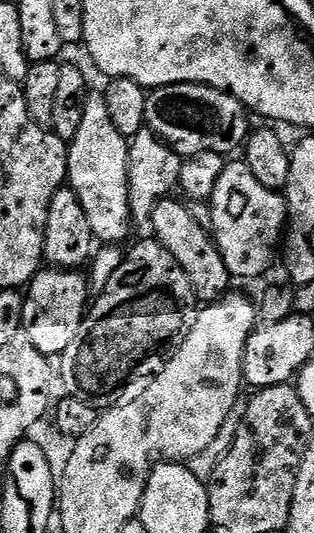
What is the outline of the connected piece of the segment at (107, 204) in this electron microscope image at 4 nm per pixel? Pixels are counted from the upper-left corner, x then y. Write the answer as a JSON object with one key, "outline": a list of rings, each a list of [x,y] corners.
{"outline":[[[91,93],[86,100],[80,132],[68,144],[66,176],[69,189],[76,192],[95,239],[102,244],[122,244],[130,234],[132,219],[129,204],[130,142],[112,124],[105,93]]]}

